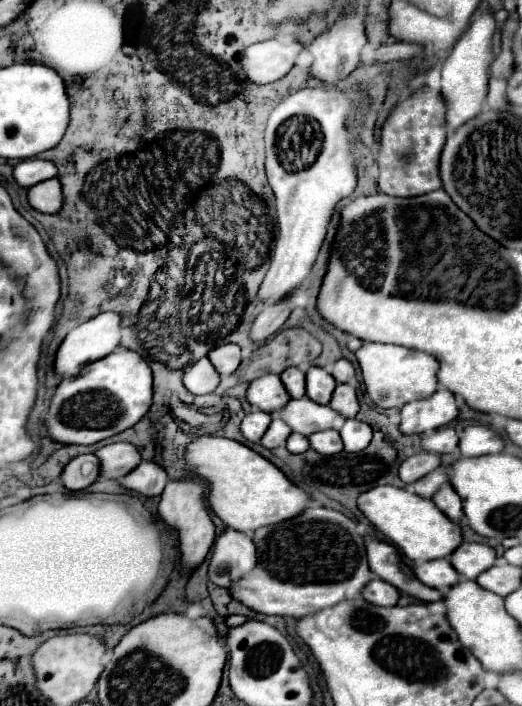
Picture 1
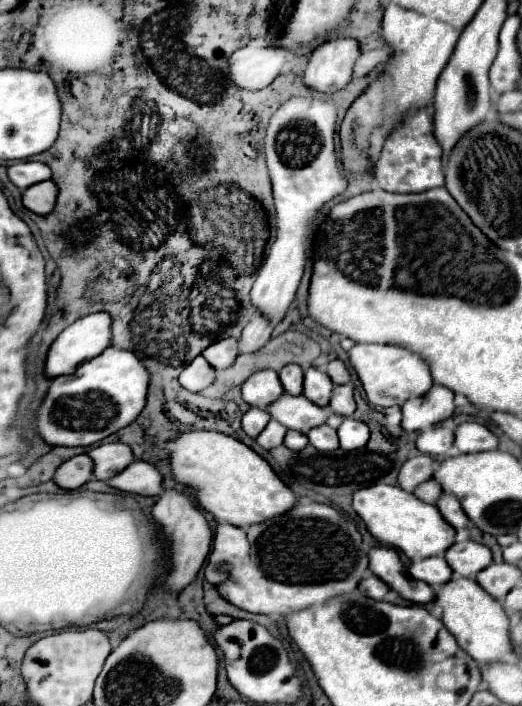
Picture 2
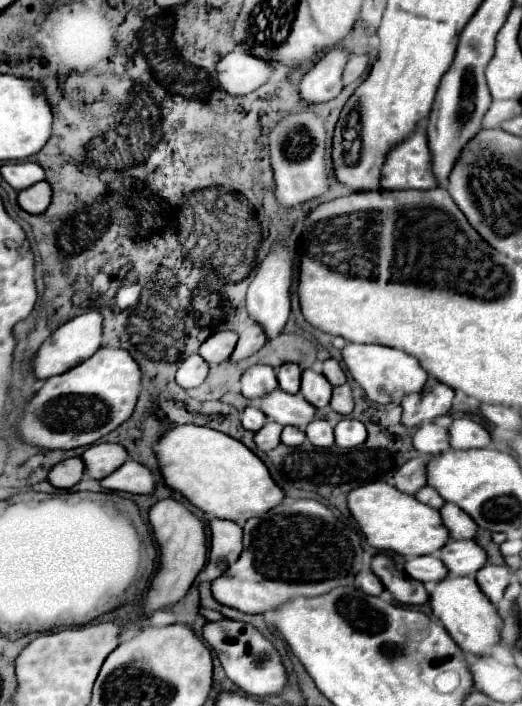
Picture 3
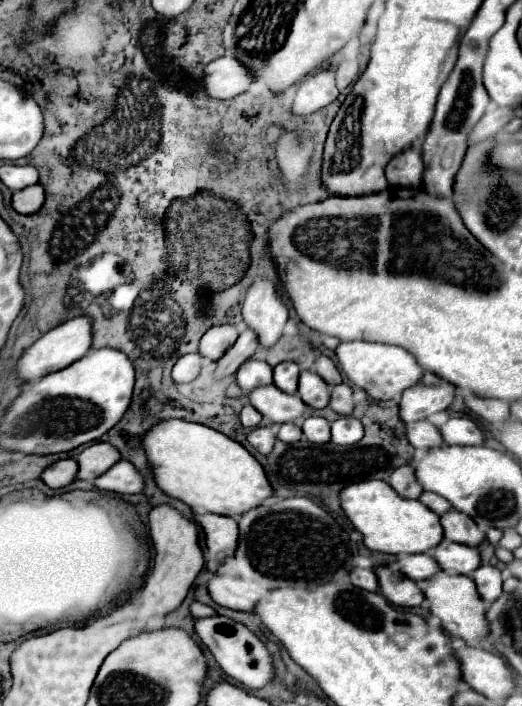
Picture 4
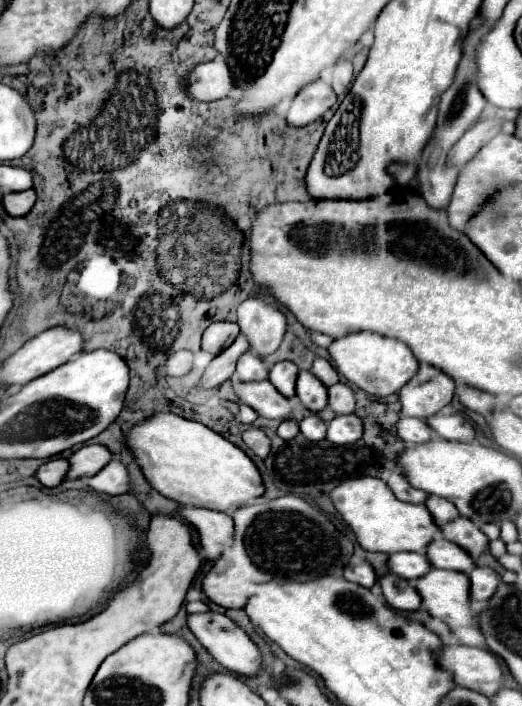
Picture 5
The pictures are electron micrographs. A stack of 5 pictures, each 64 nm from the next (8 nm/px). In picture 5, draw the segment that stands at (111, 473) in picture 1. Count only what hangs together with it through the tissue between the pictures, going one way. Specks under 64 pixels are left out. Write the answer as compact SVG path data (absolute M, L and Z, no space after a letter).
M82 446L68 458L68 476L66 480L76 480L76 478L90 478L96 472L100 472L108 462L112 460L108 448L104 446Z

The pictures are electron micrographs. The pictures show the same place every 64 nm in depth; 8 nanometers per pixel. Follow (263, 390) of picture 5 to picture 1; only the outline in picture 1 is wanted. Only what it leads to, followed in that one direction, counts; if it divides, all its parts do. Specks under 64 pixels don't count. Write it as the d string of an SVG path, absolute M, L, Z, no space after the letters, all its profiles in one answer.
M304 396L298 400L294 400L294 398L288 400L288 404L284 404L284 408L280 408L280 412L276 412L276 416L280 420L284 420L294 432L310 436L312 432L332 428L332 420L338 414L330 406L320 406L312 400L308 400L308 396Z

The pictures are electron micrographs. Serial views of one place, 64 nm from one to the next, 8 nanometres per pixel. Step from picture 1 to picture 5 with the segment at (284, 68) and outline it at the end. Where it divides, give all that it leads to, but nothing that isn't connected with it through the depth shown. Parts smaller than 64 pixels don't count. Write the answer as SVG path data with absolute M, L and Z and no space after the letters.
M224 60L198 64L188 74L188 96L196 102L212 102L230 94L234 88Z

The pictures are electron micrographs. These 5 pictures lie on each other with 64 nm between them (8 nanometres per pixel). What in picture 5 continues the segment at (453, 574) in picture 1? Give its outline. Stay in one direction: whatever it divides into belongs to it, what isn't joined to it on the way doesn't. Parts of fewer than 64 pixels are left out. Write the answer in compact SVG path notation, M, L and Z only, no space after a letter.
M396 552L396 554L387 555L386 566L390 574L400 576L402 580L416 580L430 570L426 556L420 552Z

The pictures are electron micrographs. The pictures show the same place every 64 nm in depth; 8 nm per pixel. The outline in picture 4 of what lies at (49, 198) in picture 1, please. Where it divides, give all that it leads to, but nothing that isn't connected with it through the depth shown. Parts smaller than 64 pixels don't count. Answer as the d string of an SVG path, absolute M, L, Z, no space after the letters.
M34 184L30 188L18 190L12 194L12 208L18 214L34 214L44 204L44 188L40 184Z

